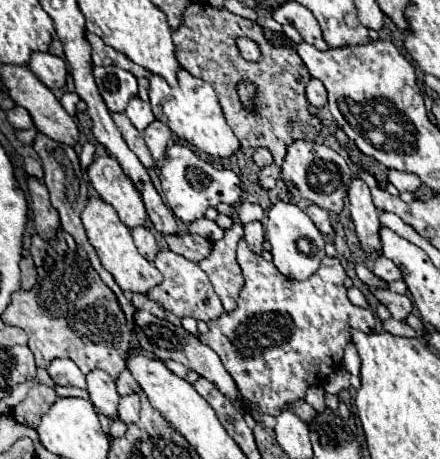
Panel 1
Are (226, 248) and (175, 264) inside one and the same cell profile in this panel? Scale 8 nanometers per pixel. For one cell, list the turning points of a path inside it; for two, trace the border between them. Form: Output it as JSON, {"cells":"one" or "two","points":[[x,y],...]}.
{"cells":"two","points":[[198,264],[198,267],[206,273],[216,293],[220,296],[225,312]]}

